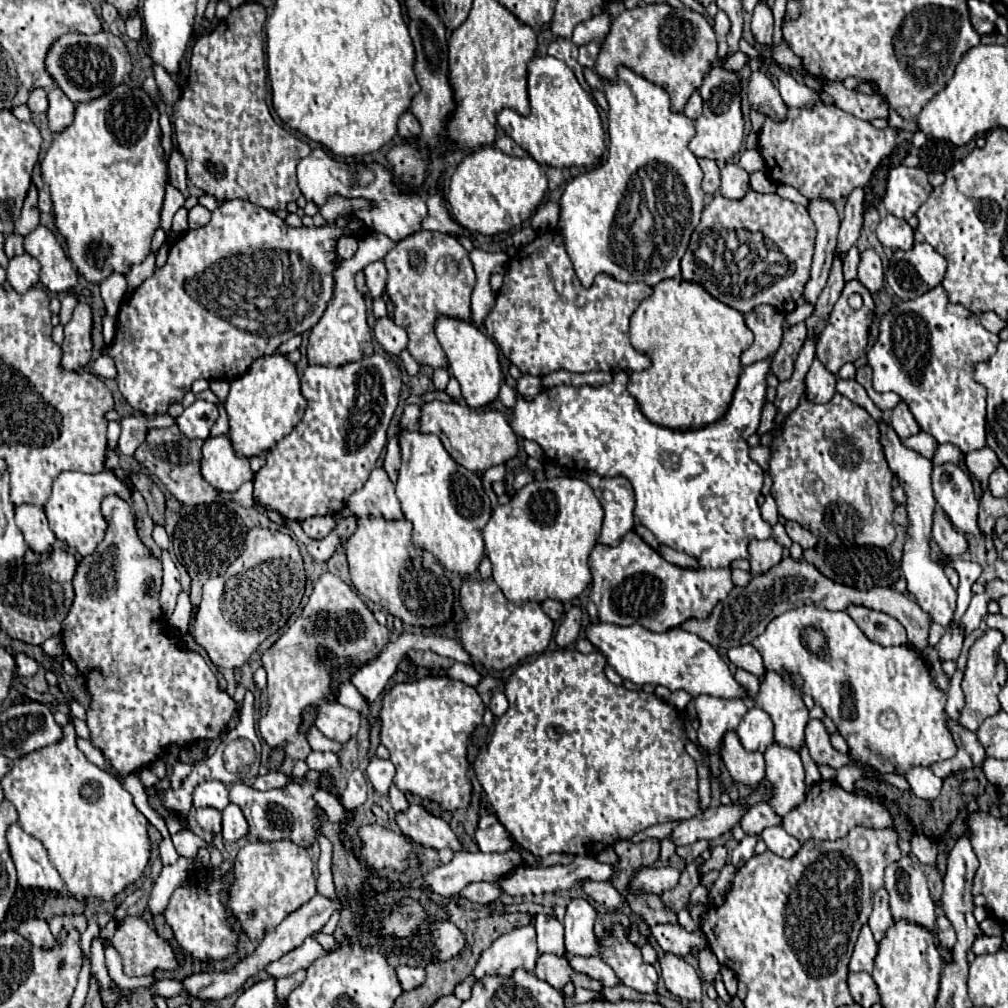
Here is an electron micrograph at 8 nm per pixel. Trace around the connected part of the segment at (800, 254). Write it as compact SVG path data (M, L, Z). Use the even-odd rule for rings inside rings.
M751 191L741 201L731 201L721 195L715 195L715 199L703 209L701 221L699 221L697 229L693 231L687 251L681 259L681 279L701 283L703 289L713 299L737 309L743 315L761 303L773 305L777 311L787 315L789 305L797 305L797 299L803 297L803 289L809 281L813 245L815 245L813 219L809 217L809 213L803 205L783 199L775 193L761 195L761 193ZM707 247L713 253L711 263L705 263L701 257L695 255L695 251L707 251Z

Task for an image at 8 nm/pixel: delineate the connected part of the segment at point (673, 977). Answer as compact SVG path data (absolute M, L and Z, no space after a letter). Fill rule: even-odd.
M663 953L659 955L659 967L661 967L661 977L665 981L665 987L671 995L687 1001L701 999L699 973L683 957L677 957L673 953Z

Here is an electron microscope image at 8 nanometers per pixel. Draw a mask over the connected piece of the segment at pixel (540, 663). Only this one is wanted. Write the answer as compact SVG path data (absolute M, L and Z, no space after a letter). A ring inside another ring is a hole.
M575 649L545 651L535 661L523 663L521 667L517 667L511 673L511 677L505 685L505 695L509 699L509 709L503 717L499 717L495 721L489 745L479 751L479 755L473 763L477 781L481 783L483 791L487 793L487 799L493 805L497 819L507 829L511 839L515 839L517 845L521 845L525 851L531 851L535 857L547 857L551 853L571 853L571 855L597 857L605 847L613 845L615 841L631 839L633 835L645 831L651 825L667 823L667 821L673 821L673 819L683 821L683 819L691 819L691 817L701 813L699 795L697 795L697 769L695 769L693 757L685 749L685 745L689 743L689 737L683 729L681 711L675 705L659 699L655 693L629 691L625 687L615 687L613 683L607 681L603 671L605 671L605 657L599 651L591 651L591 653L583 655ZM549 727L553 727L553 729L561 727L559 739L551 739L547 735Z

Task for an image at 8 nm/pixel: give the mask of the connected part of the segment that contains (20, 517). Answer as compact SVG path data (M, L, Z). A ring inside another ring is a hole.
M29 503L15 507L15 521L17 521L17 527L21 529L21 533L25 535L27 545L35 553L43 553L53 545L55 535L49 529L47 517L41 507L29 505Z

